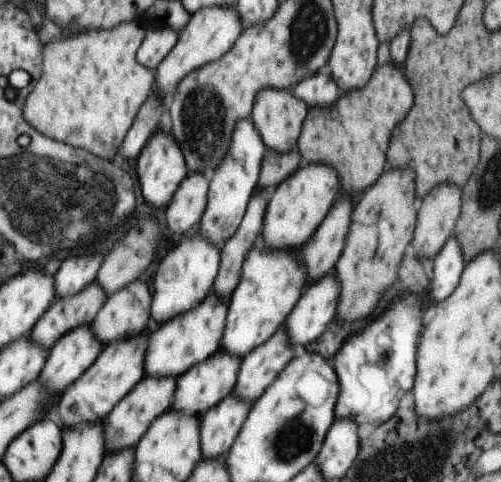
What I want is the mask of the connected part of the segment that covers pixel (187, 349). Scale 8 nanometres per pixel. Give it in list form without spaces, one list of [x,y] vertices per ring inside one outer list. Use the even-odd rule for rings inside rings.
[[[214,294],[201,302],[201,306],[197,310],[189,310],[189,314],[181,314],[181,318],[173,318],[173,322],[165,322],[161,326],[157,326],[155,330],[151,330],[151,322],[149,322],[149,338],[147,338],[147,348],[149,356],[145,358],[145,362],[149,360],[149,364],[144,366],[144,376],[151,378],[175,378],[179,374],[183,374],[187,368],[191,368],[193,364],[199,364],[203,360],[212,357],[213,352],[217,352],[221,344],[221,330],[223,330],[223,318],[229,310],[225,308],[222,299],[217,299]]]

